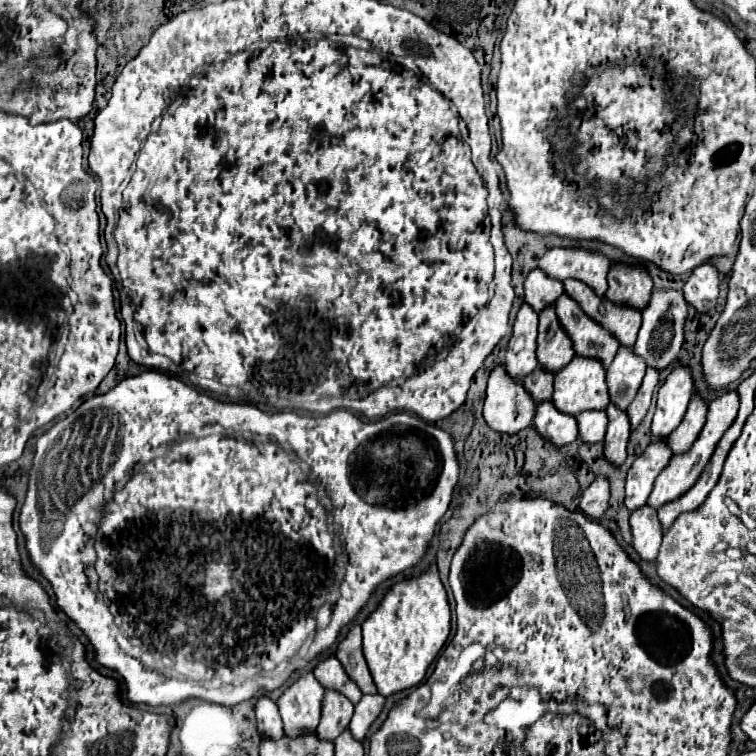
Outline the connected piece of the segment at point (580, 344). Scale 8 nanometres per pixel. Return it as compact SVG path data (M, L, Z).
M562 293L556 299L556 313L578 355L600 359L606 367L612 363L612 357L620 347L616 345L616 337L612 337L612 333L604 333L604 329L600 329L596 321L580 311L580 305L576 305L576 301L568 297L568 293Z

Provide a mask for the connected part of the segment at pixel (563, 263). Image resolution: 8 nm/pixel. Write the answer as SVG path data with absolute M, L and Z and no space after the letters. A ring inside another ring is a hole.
M552 247L540 257L538 267L554 279L564 281L574 277L588 283L598 295L606 293L610 261L600 251L588 251L582 247Z

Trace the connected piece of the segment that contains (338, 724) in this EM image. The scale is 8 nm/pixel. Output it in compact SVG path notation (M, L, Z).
M324 689L320 725L316 727L320 739L334 741L348 727L352 713L354 713L354 705L348 701L348 697L332 689Z

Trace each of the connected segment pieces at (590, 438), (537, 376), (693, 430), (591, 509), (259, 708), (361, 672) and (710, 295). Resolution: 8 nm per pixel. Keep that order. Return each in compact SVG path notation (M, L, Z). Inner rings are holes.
M588 411L588 413L580 413L578 419L578 431L580 431L580 439L586 443L598 443L604 439L606 435L606 413L604 411Z
M536 367L532 373L528 373L528 377L524 377L524 387L532 395L532 399L540 403L552 397L552 381L554 381L554 373L548 373L548 369Z
M694 395L690 399L684 419L668 437L668 445L672 447L672 453L684 453L690 449L692 441L696 441L698 433L706 423L706 411L708 411L706 399L702 395Z
M598 475L592 481L592 485L584 491L580 507L586 515L598 519L608 509L608 501L610 501L610 481L608 481L608 477Z
M260 695L256 699L256 719L258 719L258 733L264 733L272 739L278 739L284 735L278 707L268 695Z
M358 623L352 625L348 635L338 643L336 657L344 665L346 673L352 677L352 681L358 683L362 693L376 693L376 685L372 681L366 659L362 655L362 633L360 633Z
M702 263L692 271L684 285L686 301L700 313L710 311L716 307L718 299L718 285L720 285L720 271L712 263Z

